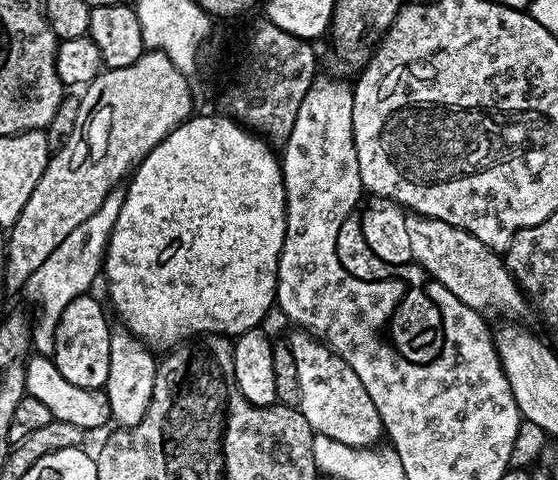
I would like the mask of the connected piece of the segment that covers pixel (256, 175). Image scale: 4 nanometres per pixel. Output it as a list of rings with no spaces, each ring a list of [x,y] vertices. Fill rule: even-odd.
[[[193,115],[184,121],[154,151],[145,155],[131,174],[124,189],[122,211],[108,239],[108,249],[104,252],[102,266],[103,280],[108,280],[108,301],[111,312],[121,326],[135,340],[145,344],[153,351],[167,351],[182,341],[201,335],[239,335],[263,326],[264,316],[276,305],[276,280],[282,243],[286,235],[286,199],[284,198],[284,170],[281,162],[263,137],[239,125],[237,121],[223,115],[199,117]]]

